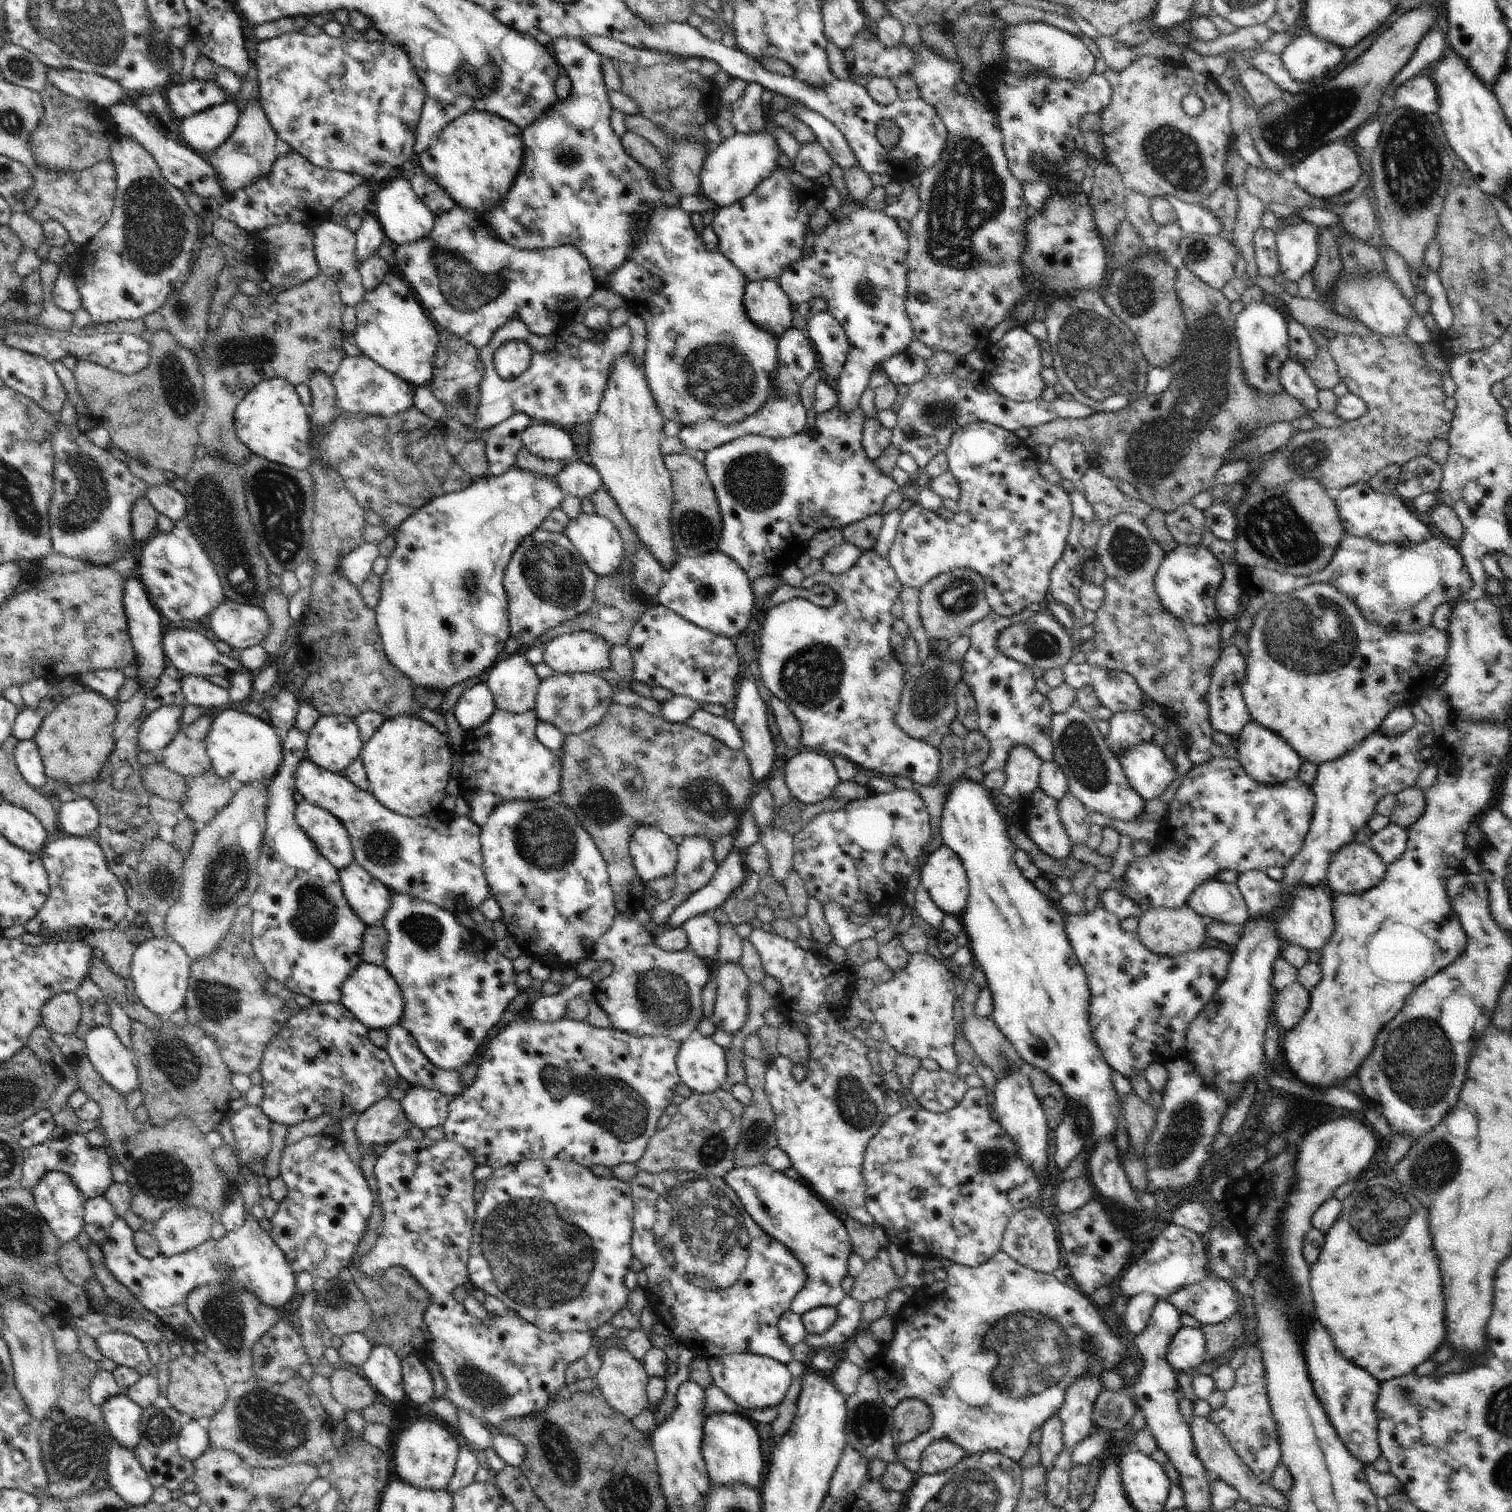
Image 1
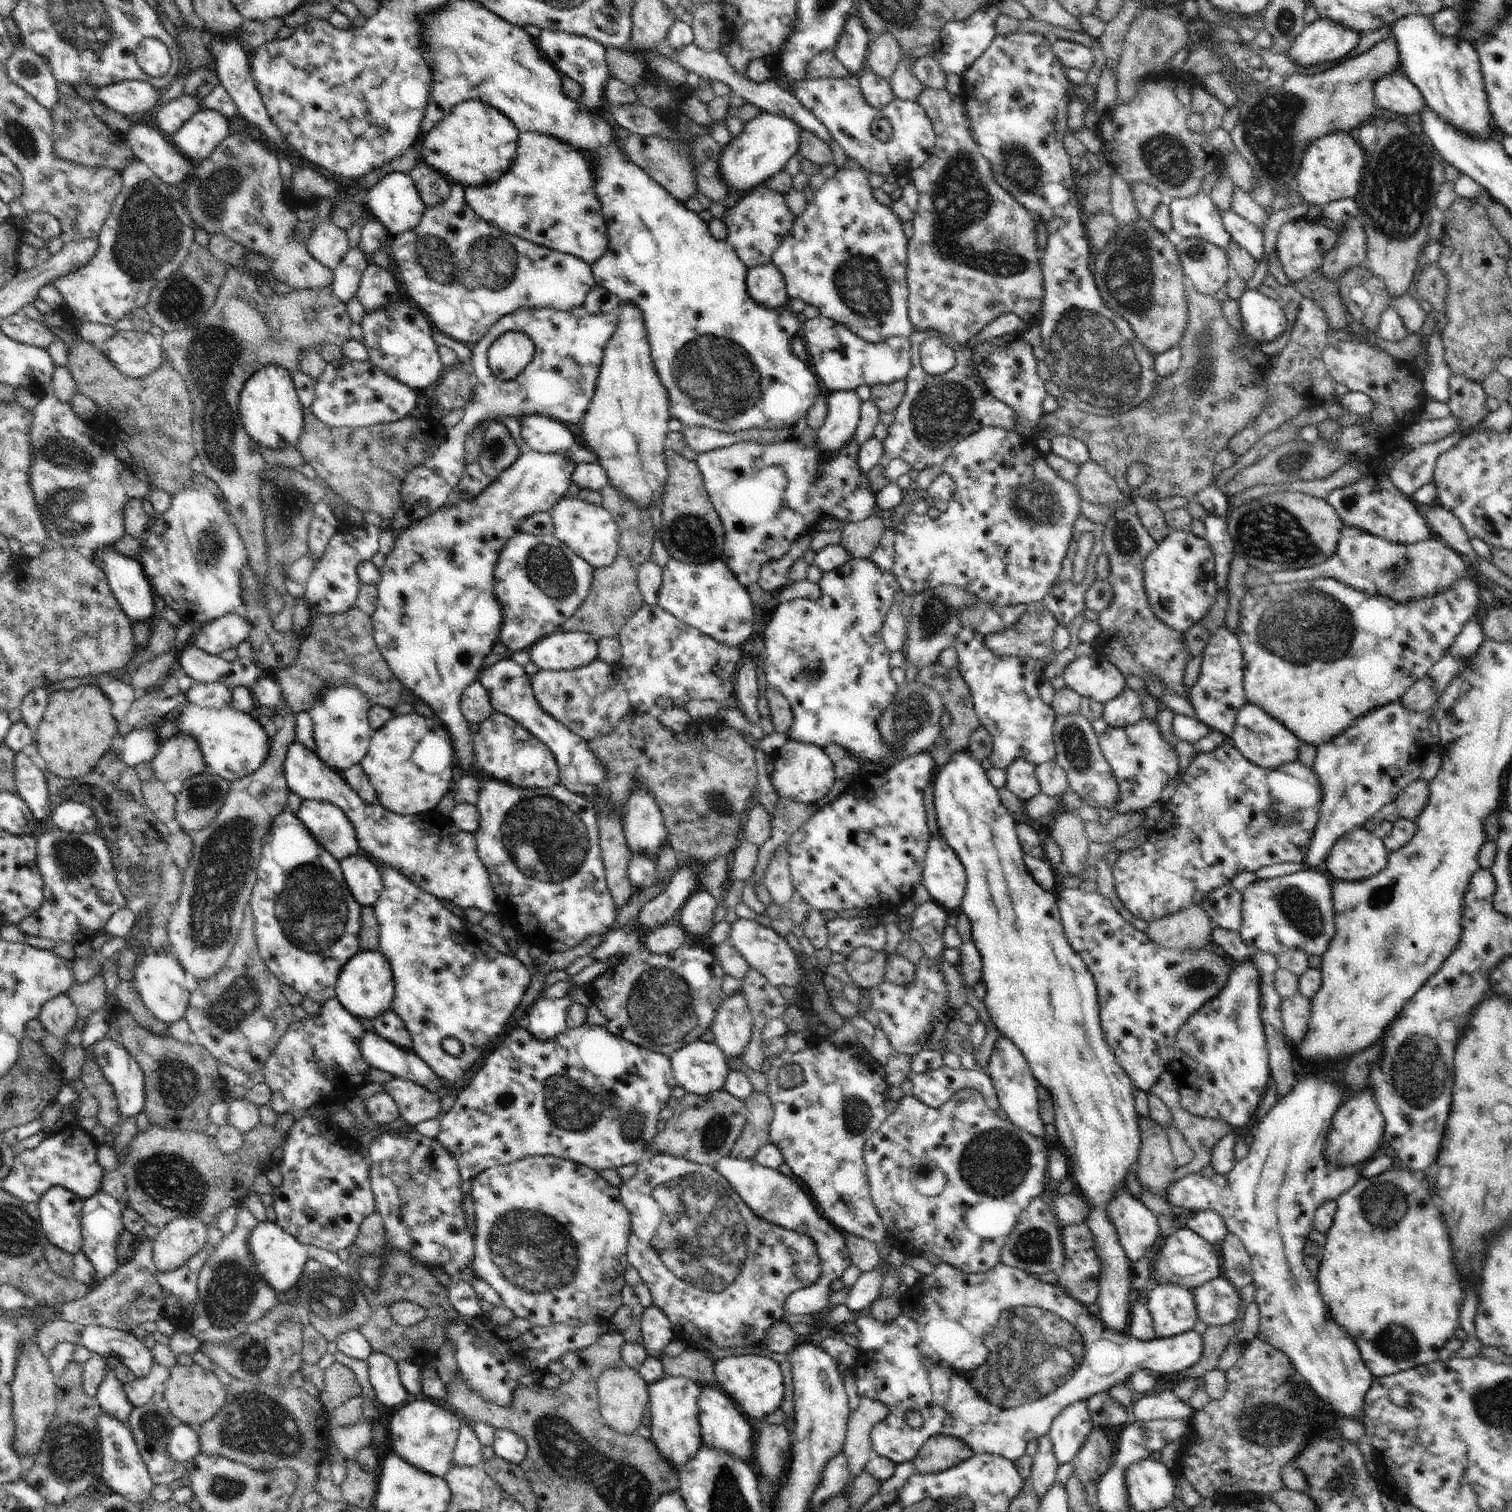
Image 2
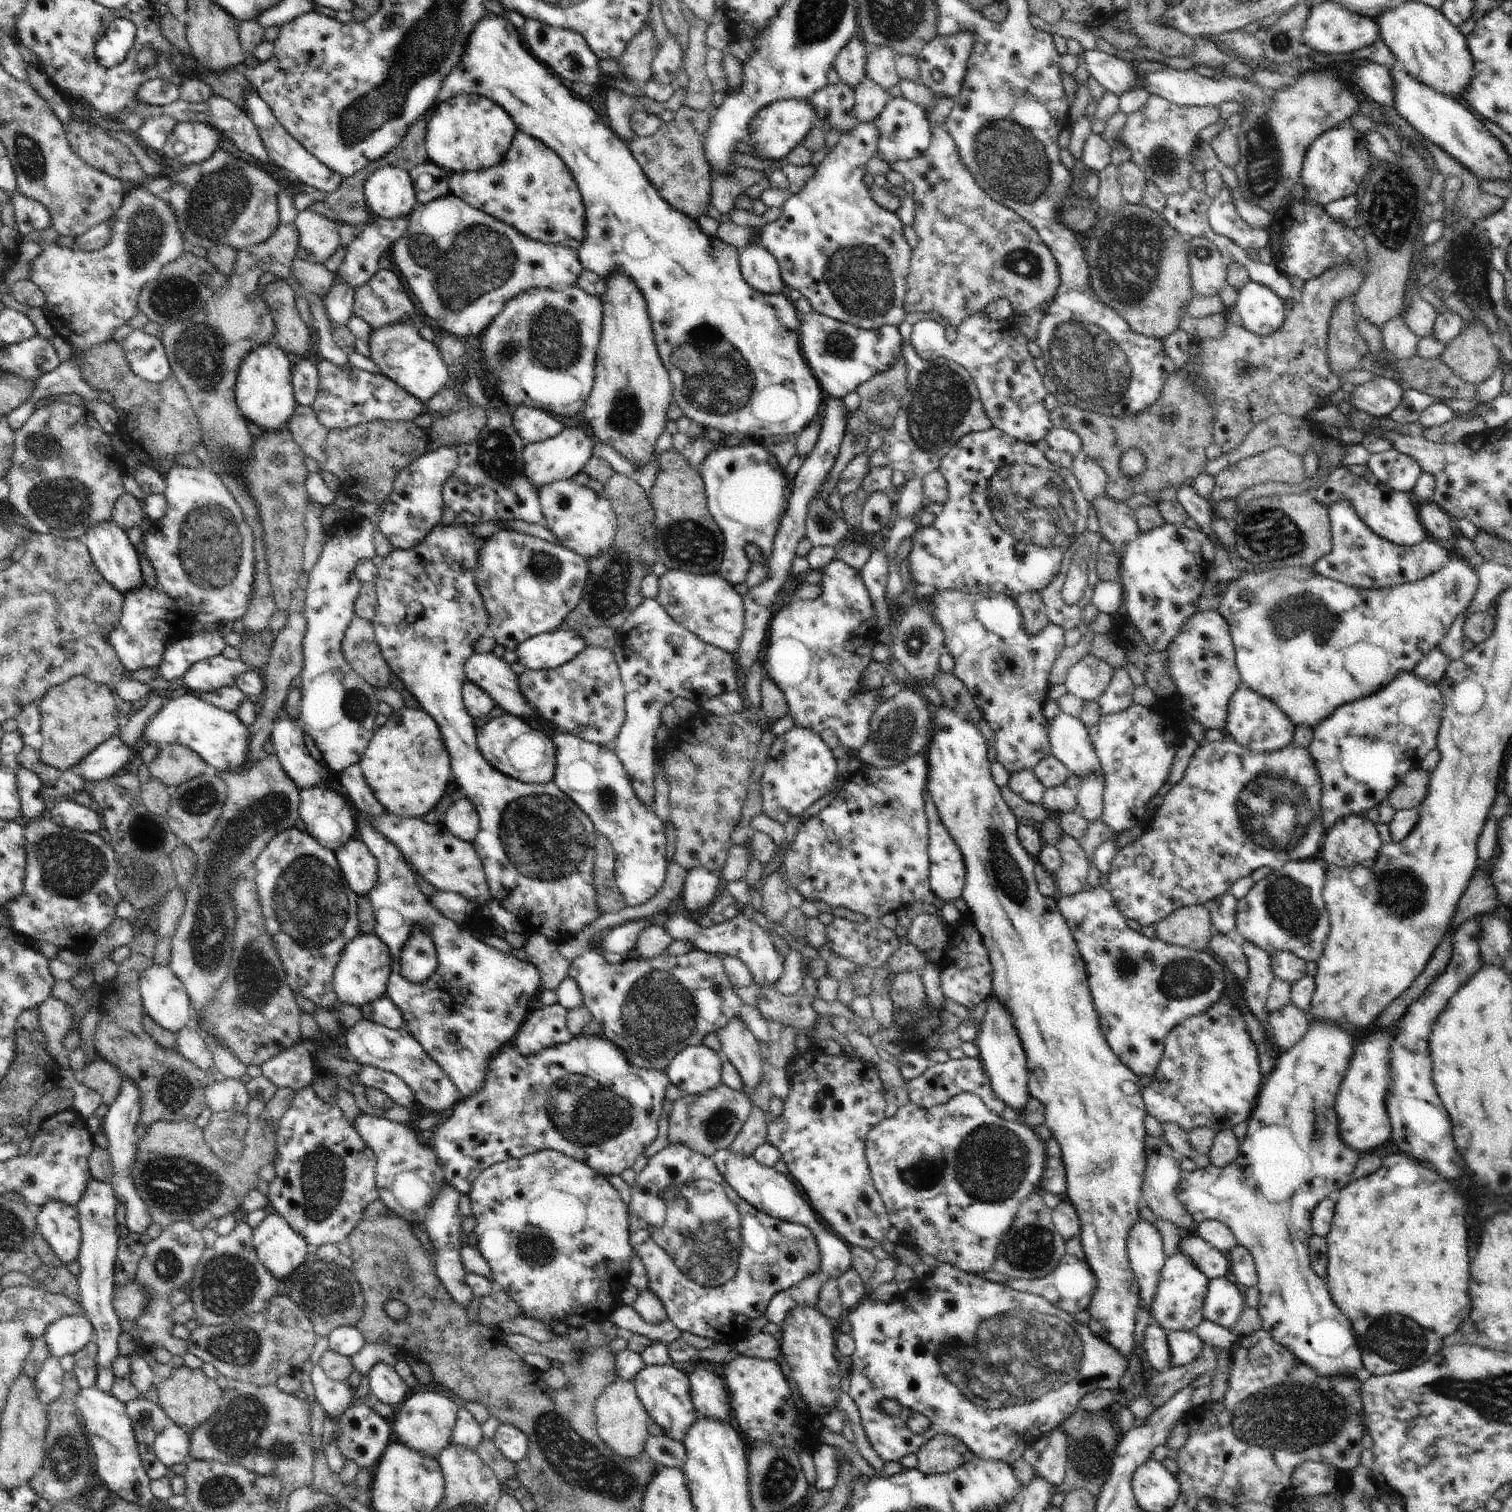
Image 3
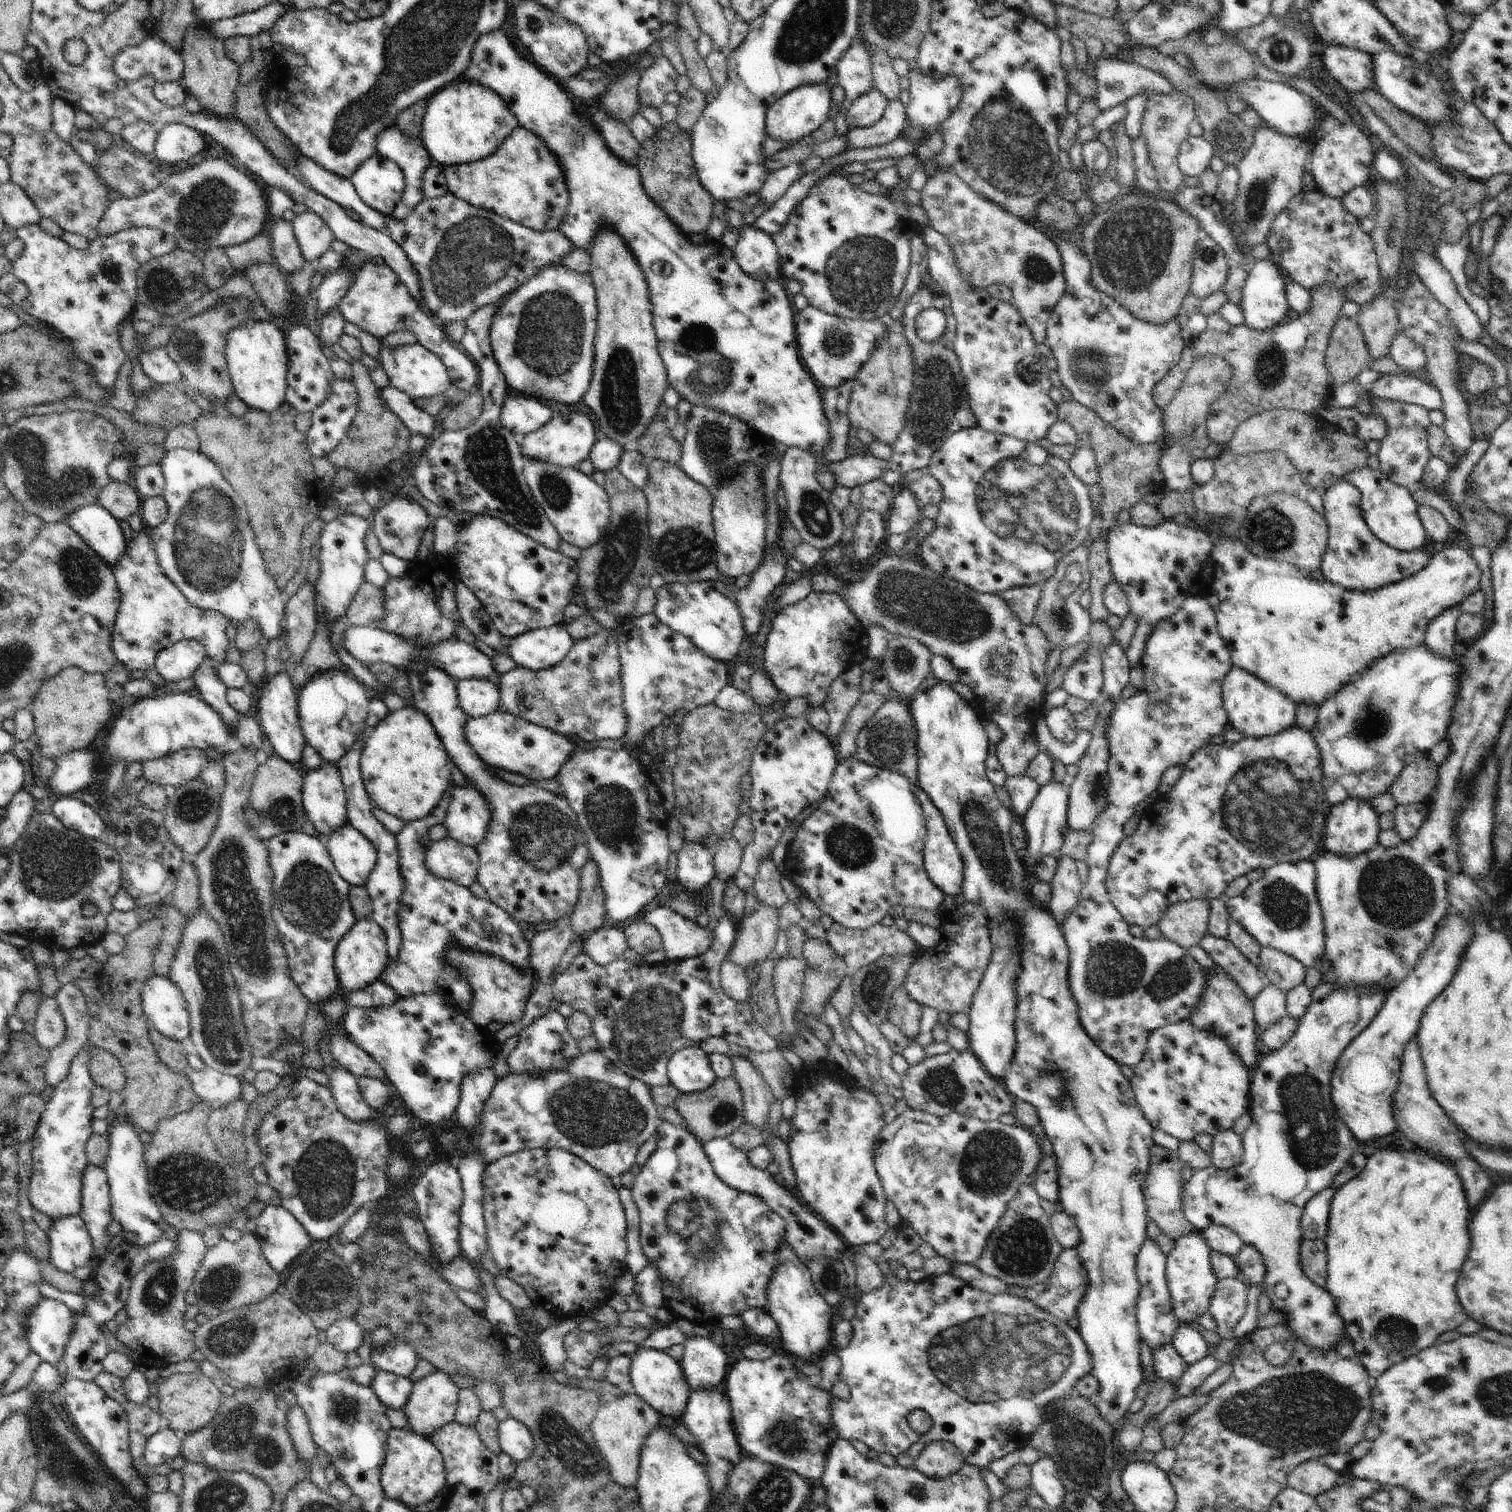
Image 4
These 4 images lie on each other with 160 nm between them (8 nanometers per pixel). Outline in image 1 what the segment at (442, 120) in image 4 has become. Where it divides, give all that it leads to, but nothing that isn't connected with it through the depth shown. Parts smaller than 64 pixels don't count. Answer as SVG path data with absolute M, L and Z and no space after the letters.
M473 109L451 120L440 132L433 145L419 154L420 166L424 173L446 191L455 204L468 211L473 219L484 224L483 215L489 213L506 198L516 176L521 171L524 158L523 131L509 120L490 114L488 111Z

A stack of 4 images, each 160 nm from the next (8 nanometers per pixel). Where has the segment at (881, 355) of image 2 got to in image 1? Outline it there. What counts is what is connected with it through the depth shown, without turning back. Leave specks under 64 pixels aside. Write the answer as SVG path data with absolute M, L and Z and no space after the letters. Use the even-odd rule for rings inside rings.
M830 311L808 318L807 329L808 338L818 354L821 372L824 371L830 379L837 379L849 349L844 329ZM907 350L884 361L877 368L885 370L892 384L908 384L910 387L921 381L930 372L922 357Z

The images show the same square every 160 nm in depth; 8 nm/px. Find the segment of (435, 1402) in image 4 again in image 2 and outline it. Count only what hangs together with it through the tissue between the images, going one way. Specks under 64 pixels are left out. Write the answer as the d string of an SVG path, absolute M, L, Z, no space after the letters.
M430 1398L405 1404L390 1420L389 1434L394 1444L394 1453L414 1468L444 1479L453 1464L453 1451L463 1422L464 1419L447 1405L437 1405Z

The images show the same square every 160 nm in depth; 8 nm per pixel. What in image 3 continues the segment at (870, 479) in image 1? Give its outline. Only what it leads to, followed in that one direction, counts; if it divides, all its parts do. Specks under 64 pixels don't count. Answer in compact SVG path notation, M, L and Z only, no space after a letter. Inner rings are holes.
M762 443L716 448L700 466L708 510L724 536L723 560L718 573L732 585L745 583L752 561L765 562L772 554L774 536L784 510L788 510L792 481L786 478L785 470ZM755 550L760 551L760 556L751 554Z

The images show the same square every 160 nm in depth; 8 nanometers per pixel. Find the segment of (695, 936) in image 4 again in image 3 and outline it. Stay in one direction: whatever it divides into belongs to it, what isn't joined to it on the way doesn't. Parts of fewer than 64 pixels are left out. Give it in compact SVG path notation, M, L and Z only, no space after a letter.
M748 911L723 924L710 928L702 928L695 917L686 913L670 912L660 921L664 930L672 936L672 940L688 942L693 950L702 950L720 956L734 956L746 964L753 976L753 983L760 986L776 984L784 970L784 958L774 948L772 933L769 927L758 924Z

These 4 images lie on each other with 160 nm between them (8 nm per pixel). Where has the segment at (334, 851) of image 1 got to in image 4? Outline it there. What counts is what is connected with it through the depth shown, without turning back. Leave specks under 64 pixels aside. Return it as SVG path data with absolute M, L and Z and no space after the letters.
M323 763L314 771L304 772L302 799L308 821L322 836L332 836L348 823L345 789L336 764Z

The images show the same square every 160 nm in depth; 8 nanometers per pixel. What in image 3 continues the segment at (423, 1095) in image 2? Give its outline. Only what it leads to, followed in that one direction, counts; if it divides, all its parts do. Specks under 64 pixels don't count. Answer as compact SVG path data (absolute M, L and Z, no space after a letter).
M360 1063L360 1074L356 1077L364 1086L382 1090L392 1101L402 1108L412 1109L414 1092L394 1072L376 1068L372 1064Z

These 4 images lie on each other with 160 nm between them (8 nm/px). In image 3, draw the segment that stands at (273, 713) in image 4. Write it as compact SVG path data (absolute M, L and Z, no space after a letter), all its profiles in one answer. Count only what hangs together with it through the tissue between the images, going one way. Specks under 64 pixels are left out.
M285 707L278 712L270 740L280 765L298 789L328 786L330 772L310 756L302 726L298 720L290 718Z

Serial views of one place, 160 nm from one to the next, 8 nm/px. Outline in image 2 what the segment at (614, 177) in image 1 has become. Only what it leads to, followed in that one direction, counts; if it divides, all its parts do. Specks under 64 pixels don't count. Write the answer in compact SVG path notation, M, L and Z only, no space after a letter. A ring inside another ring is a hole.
M547 29L540 30L536 44L562 77L580 84L582 94L576 100L576 102L580 102L580 108L586 108L590 114L597 114L602 106L602 100L605 99L605 87L610 77L605 46L586 36ZM533 131L518 138L516 160L504 176L484 186L464 186L464 196L472 211L496 228L584 260L590 265L608 250L608 230L594 190L592 156L572 148L554 136Z

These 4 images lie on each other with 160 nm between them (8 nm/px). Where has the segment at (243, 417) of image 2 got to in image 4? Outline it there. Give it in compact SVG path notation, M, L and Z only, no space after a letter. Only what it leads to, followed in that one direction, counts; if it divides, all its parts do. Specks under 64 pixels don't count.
M270 321L244 322L226 336L224 356L233 393L249 408L274 412L285 403L288 352L285 335Z

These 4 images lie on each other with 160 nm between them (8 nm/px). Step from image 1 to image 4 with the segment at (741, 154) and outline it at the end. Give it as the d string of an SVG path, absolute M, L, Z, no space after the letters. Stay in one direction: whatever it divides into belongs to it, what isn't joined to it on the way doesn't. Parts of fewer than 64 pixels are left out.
M833 82L802 84L772 104L766 112L768 137L772 140L780 140L780 142L797 142L800 138L817 130L829 118L828 114L832 104L832 84Z

